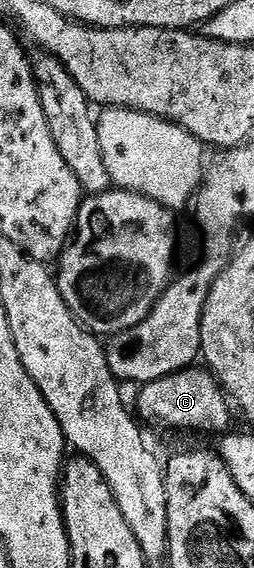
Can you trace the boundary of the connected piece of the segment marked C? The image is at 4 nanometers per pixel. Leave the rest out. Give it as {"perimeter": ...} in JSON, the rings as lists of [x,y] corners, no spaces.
{"perimeter":[[[205,367],[185,368],[170,376],[143,383],[137,390],[137,415],[143,421],[155,420],[166,428],[191,428],[194,432],[218,432],[217,434],[225,433],[231,427],[229,424],[232,408],[228,403],[228,396]]]}

